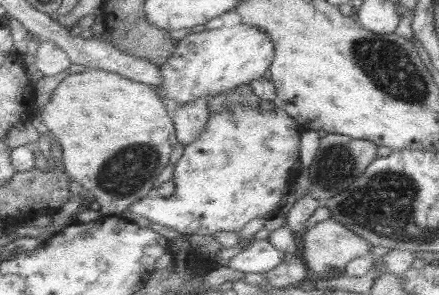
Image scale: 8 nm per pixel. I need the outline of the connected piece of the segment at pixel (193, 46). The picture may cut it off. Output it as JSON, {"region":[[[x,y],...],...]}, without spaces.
{"region":[[[241,23],[206,29],[185,36],[170,61],[159,65],[164,75],[164,84],[157,88],[162,90],[161,94],[169,97],[169,101],[174,99],[180,105],[196,99],[217,97],[240,85],[252,84],[270,76],[269,71],[276,57],[274,38],[262,27]]]}

